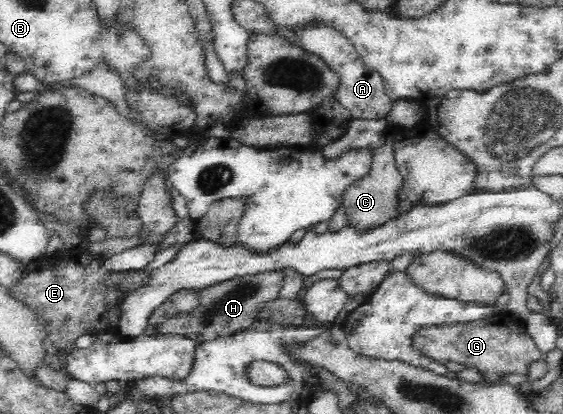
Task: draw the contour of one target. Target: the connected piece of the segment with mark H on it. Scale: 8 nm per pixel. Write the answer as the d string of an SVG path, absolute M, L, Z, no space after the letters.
M272 271L231 278L229 281L207 286L195 292L197 302L194 308L171 315L163 324L151 327L149 333L152 335L179 335L190 338L197 345L232 336L232 334L252 327L256 318L259 318L262 310L266 308L266 304L278 298L282 279L281 271Z

